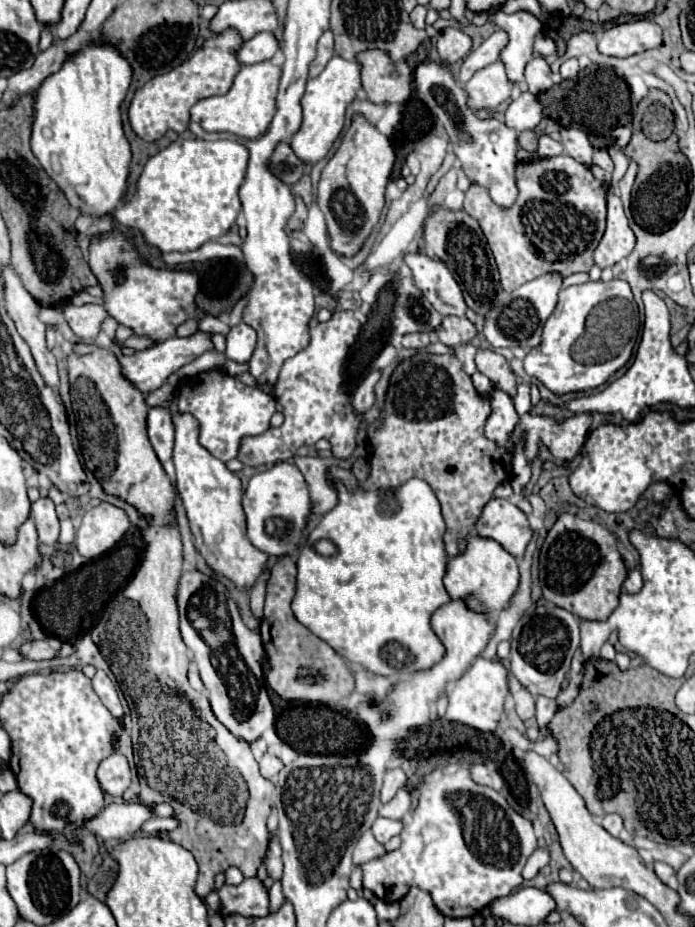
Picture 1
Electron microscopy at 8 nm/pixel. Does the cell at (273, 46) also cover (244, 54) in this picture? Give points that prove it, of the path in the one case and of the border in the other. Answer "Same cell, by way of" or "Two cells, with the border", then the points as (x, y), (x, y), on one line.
Same cell, by way of (265, 53)

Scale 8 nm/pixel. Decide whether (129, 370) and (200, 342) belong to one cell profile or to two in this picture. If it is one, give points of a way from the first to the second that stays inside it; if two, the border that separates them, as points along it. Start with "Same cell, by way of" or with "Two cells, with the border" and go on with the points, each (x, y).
Same cell, by way of (136, 377), (170, 355)

